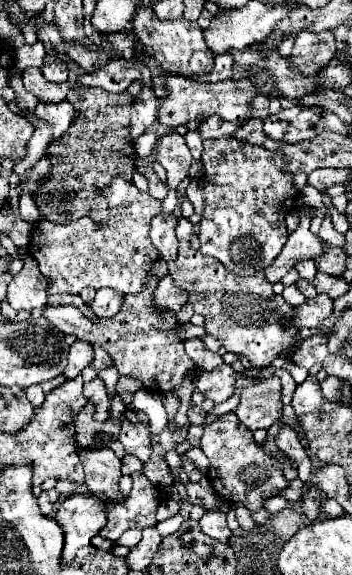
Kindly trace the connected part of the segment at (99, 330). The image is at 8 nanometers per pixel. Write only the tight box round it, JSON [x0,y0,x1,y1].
[44,270,196,394]

